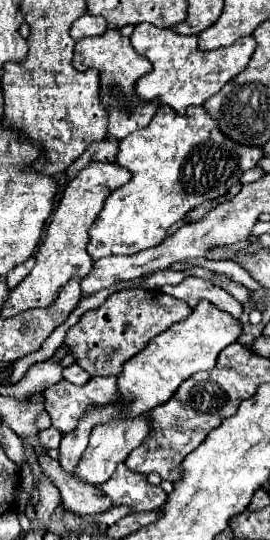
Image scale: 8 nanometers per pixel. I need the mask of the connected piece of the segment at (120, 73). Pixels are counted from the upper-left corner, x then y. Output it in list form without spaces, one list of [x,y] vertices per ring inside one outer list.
[[[106,30],[106,34],[100,34],[98,38],[86,38],[78,40],[74,48],[74,58],[72,64],[76,70],[86,70],[86,68],[96,68],[100,72],[100,98],[108,106],[108,134],[112,138],[126,138],[128,134],[144,128],[152,116],[158,110],[158,102],[142,104],[136,94],[134,94],[134,82],[148,74],[152,70],[152,64],[136,54],[132,48],[130,40],[120,34],[120,30]]]

